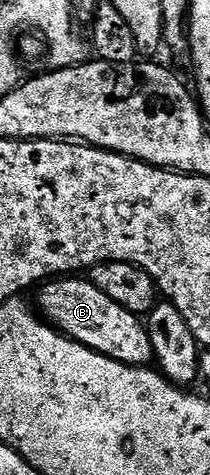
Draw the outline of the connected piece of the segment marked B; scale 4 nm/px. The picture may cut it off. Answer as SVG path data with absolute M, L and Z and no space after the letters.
M58 276L47 281L38 292L41 317L67 338L125 366L146 368L154 362L154 349L143 319L109 298L89 277Z

